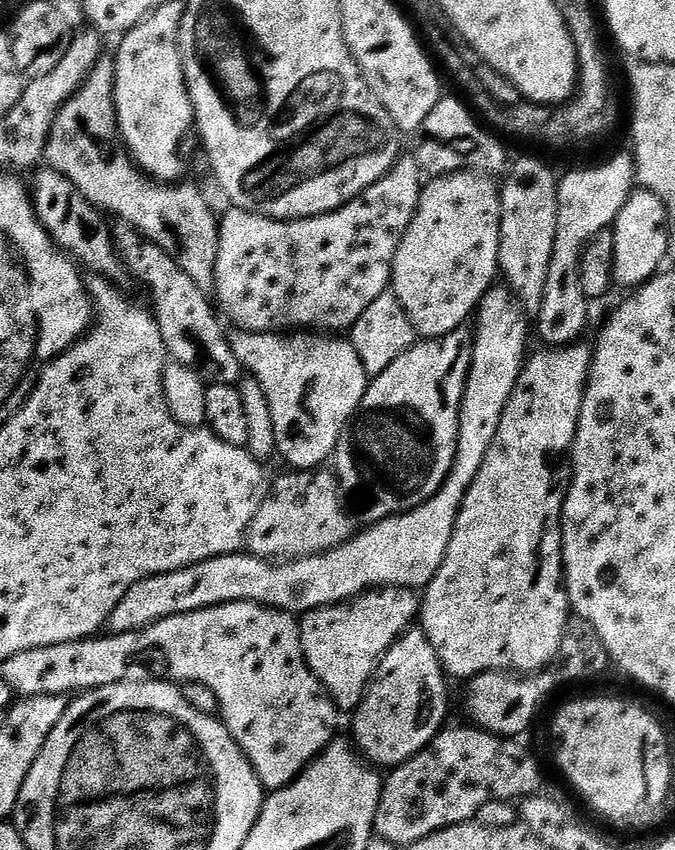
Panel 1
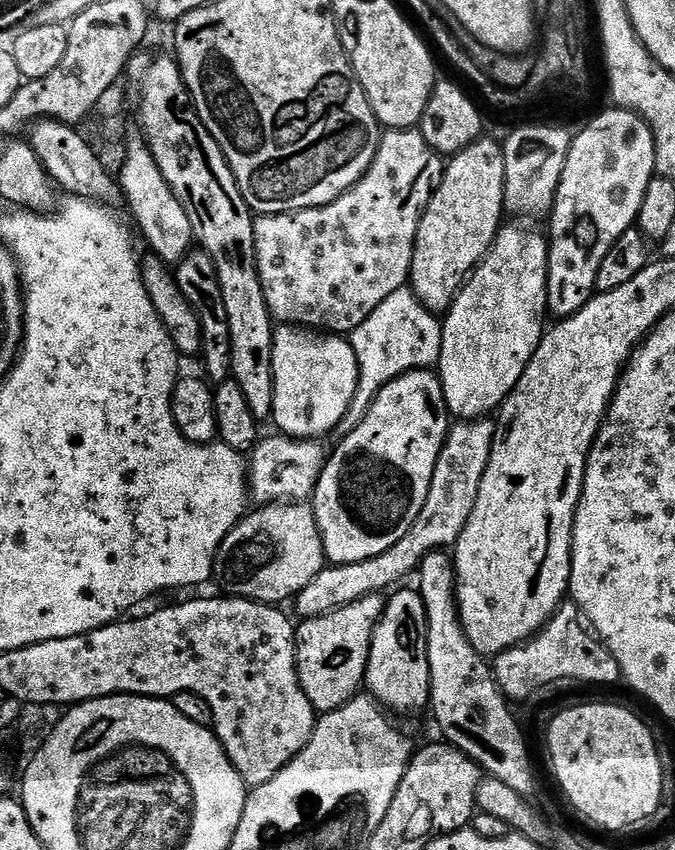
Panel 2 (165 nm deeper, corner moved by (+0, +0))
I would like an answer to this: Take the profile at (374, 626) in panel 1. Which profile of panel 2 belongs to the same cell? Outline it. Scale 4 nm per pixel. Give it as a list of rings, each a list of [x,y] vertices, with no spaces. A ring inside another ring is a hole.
[[[379,592],[358,598],[333,612],[309,616],[296,629],[296,669],[302,690],[317,713],[338,710],[361,691],[368,669],[372,635],[386,600]]]

